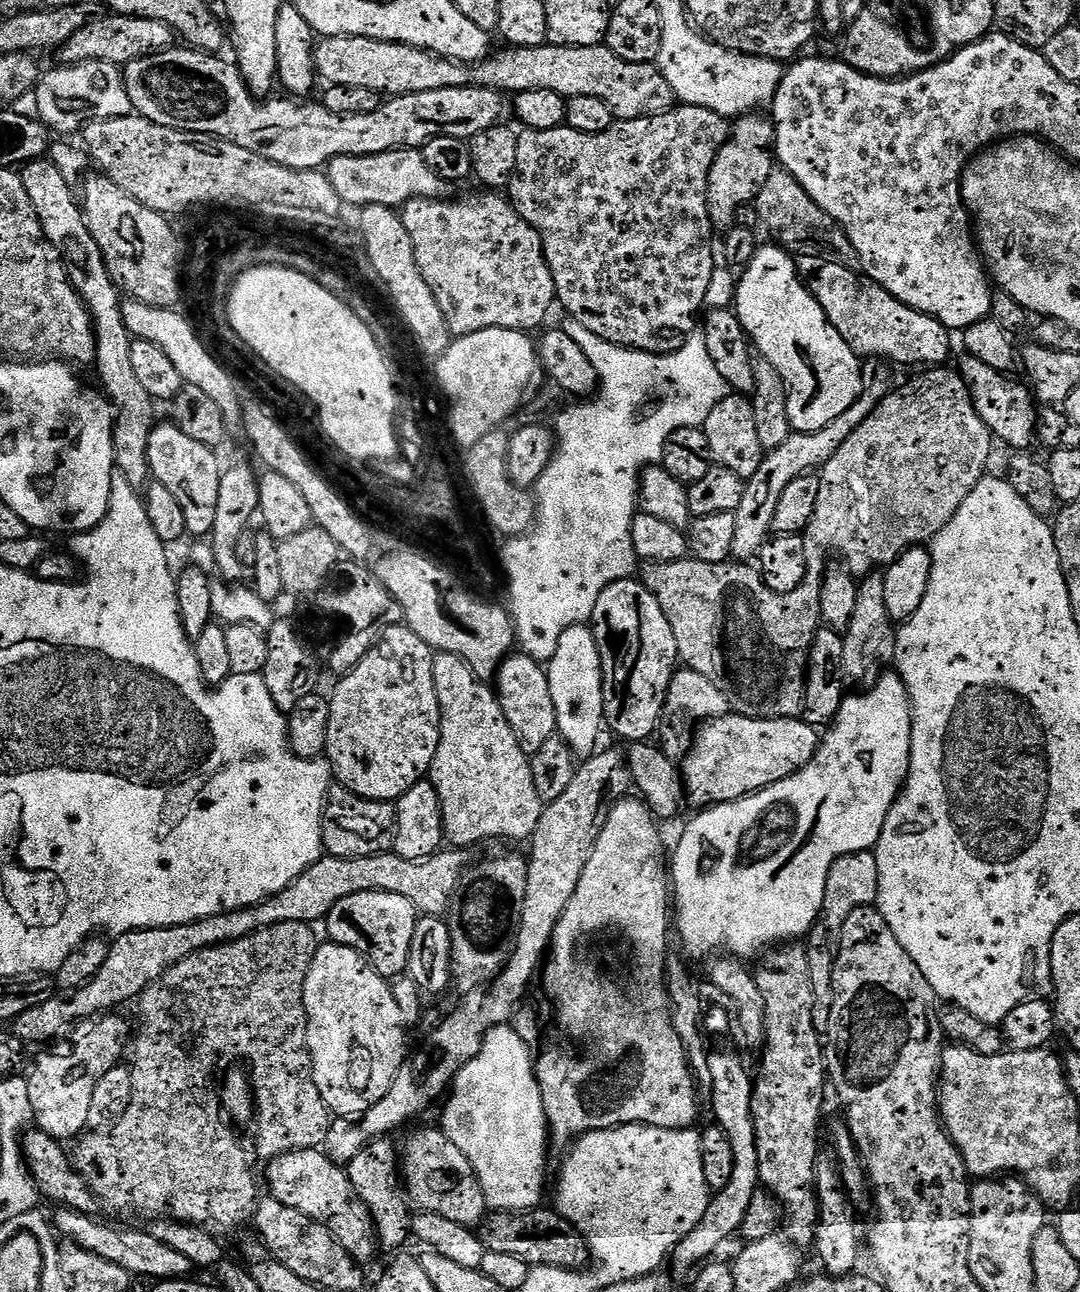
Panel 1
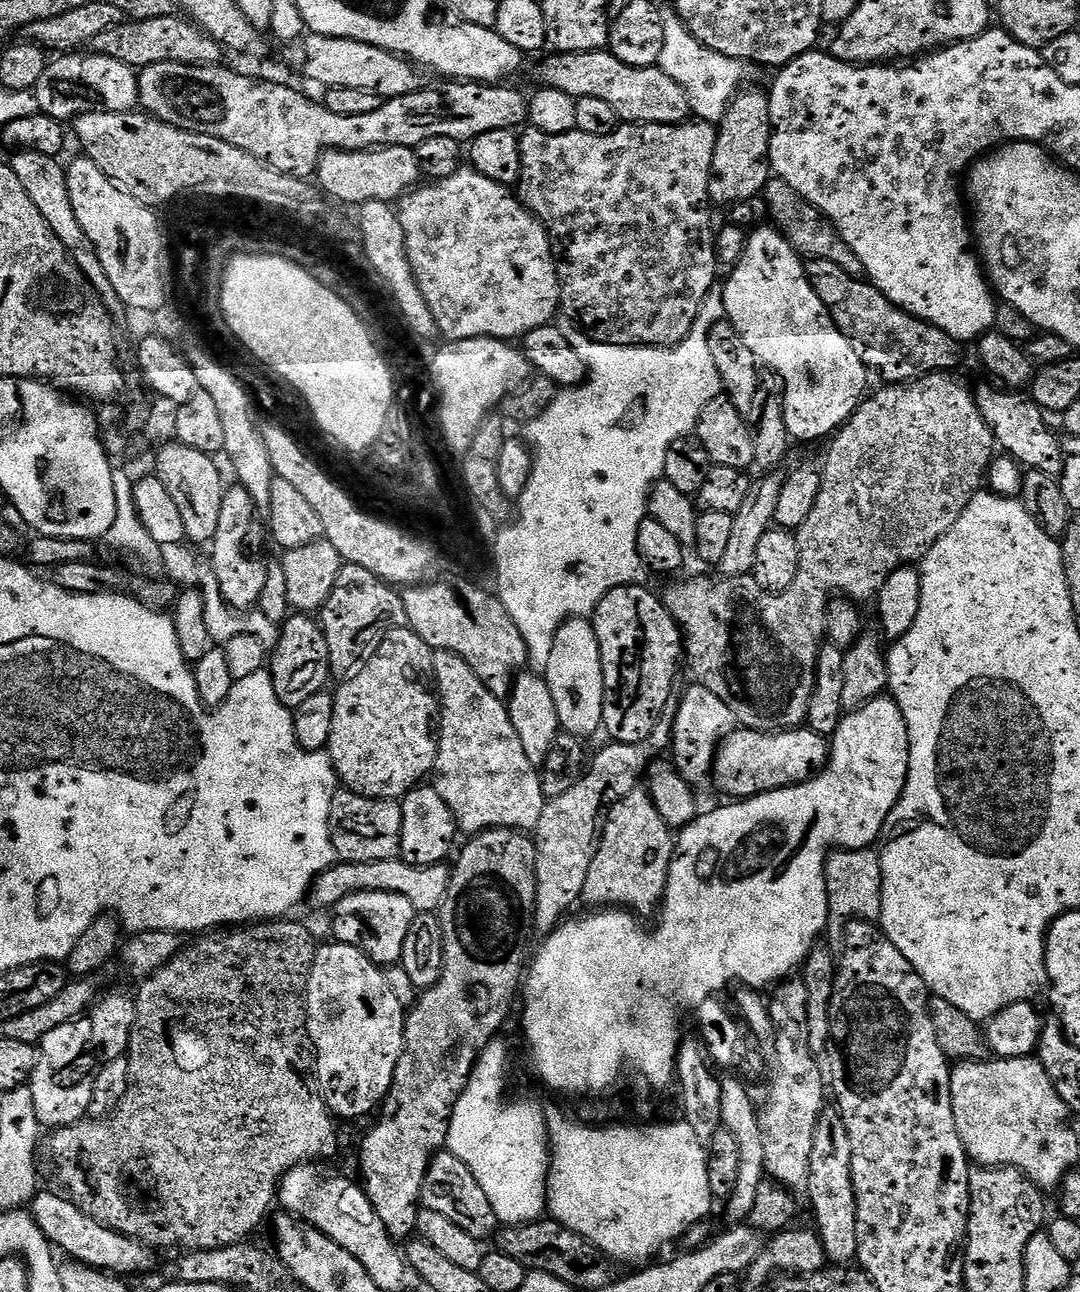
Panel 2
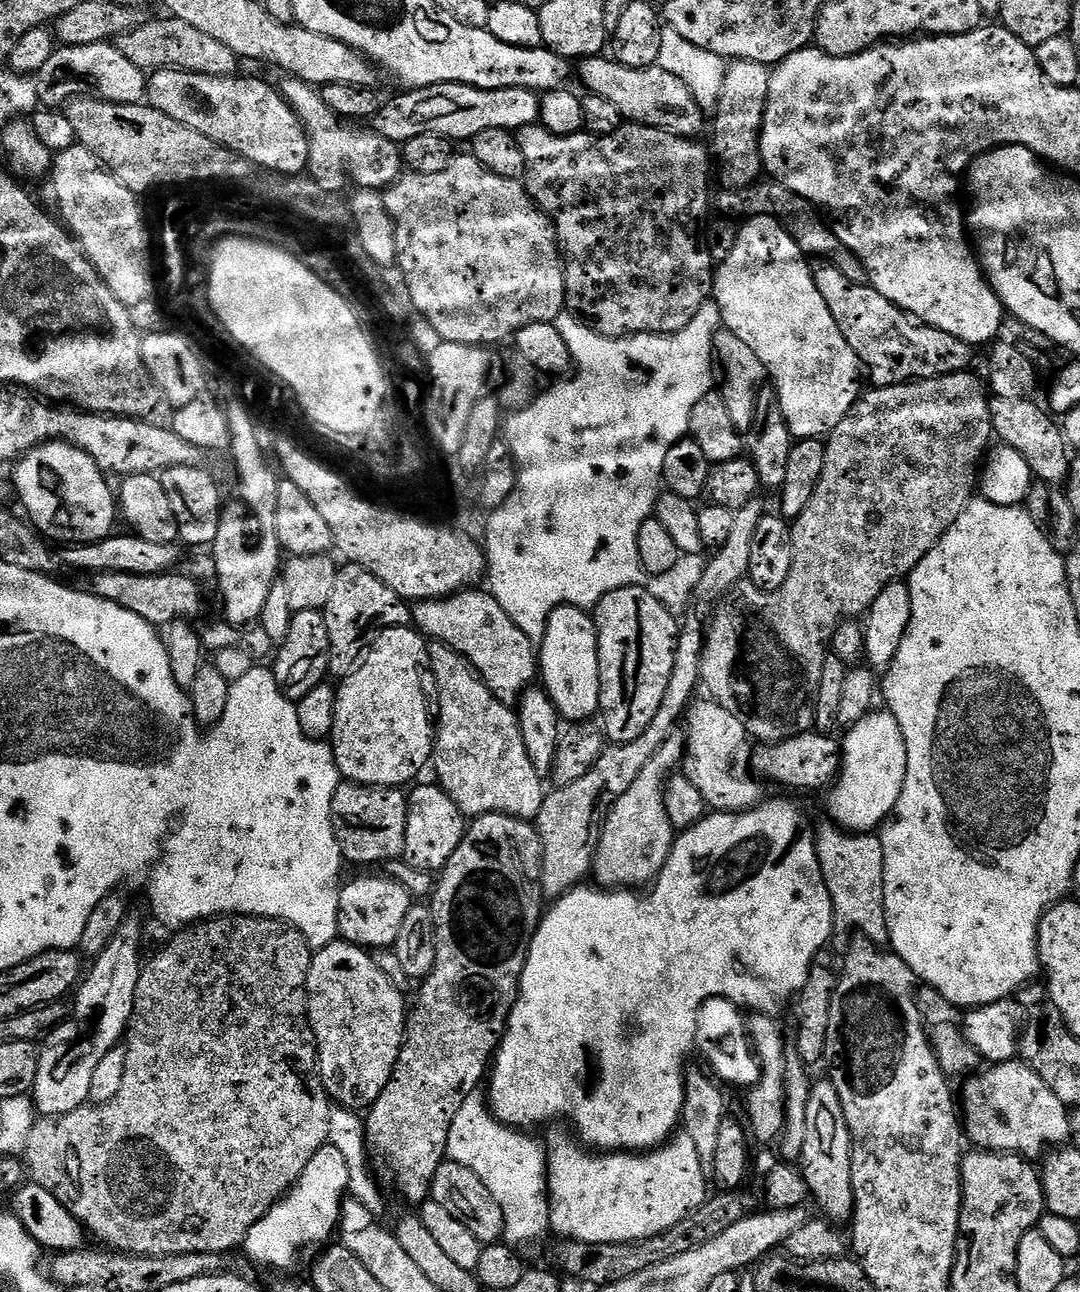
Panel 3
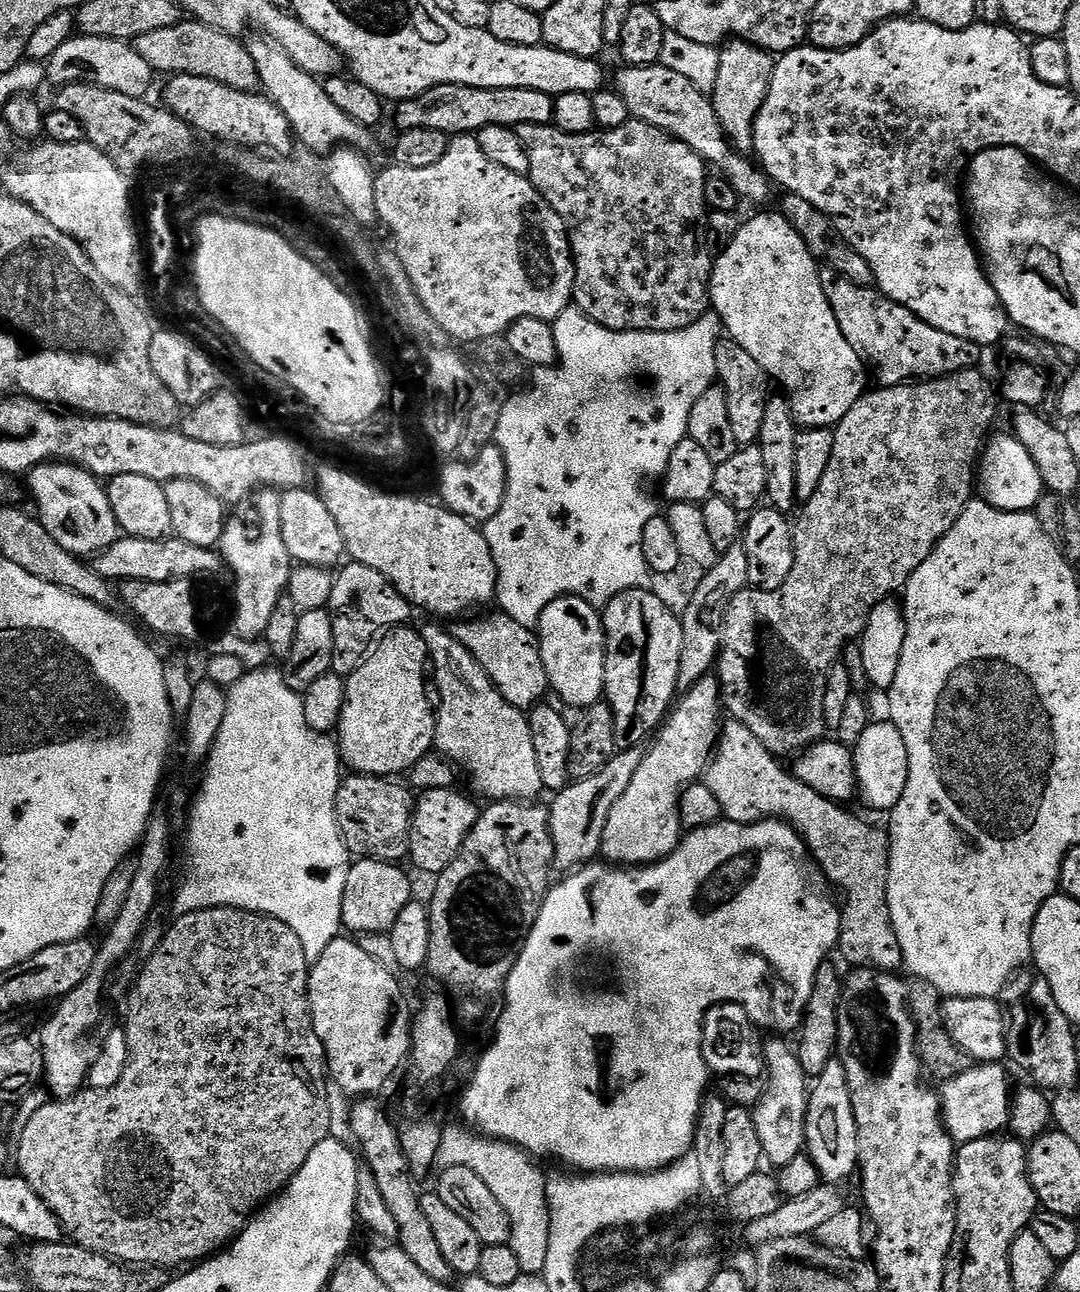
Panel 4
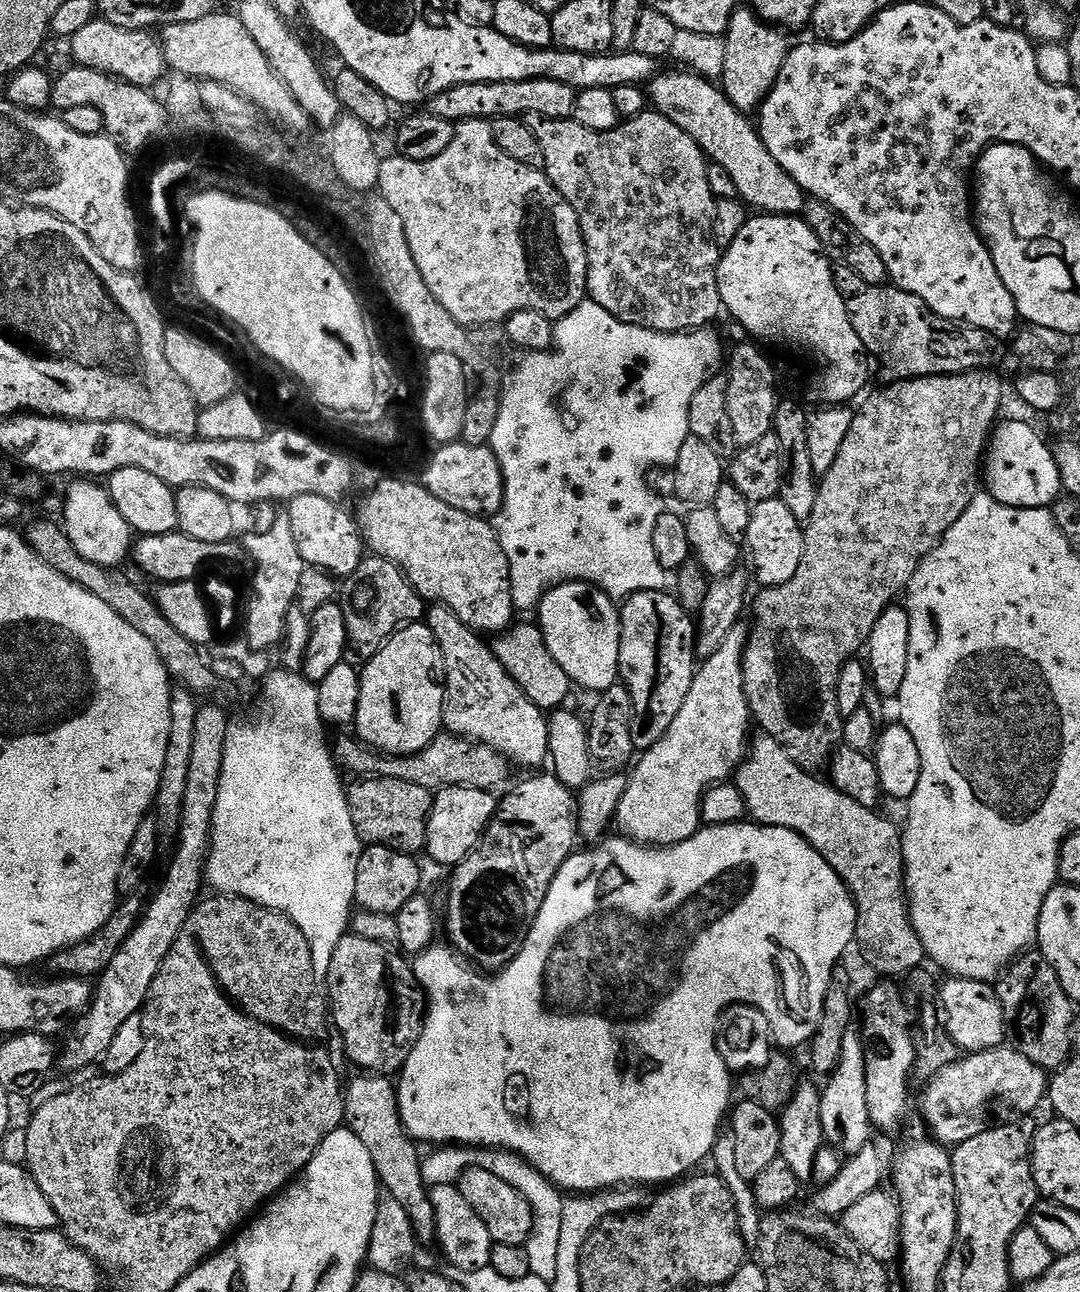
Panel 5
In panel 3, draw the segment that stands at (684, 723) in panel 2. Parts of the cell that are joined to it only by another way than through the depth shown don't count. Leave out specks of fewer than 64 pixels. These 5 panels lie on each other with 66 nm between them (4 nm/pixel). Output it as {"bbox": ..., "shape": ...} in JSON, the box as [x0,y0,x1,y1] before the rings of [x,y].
{"bbox":[681,698,766,812],"shape":[[[711,698],[695,699],[686,713],[686,753],[681,771],[700,791],[707,807],[718,812],[747,812],[765,799],[766,793],[755,784],[757,781],[737,778],[732,766],[748,743],[745,726],[725,707]]]}

